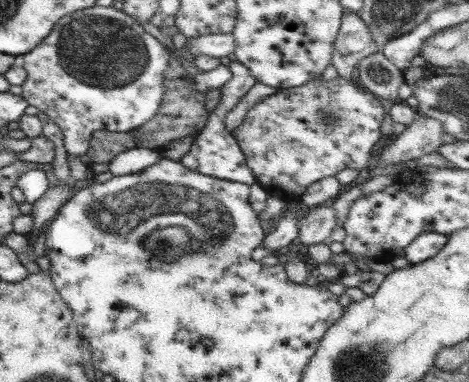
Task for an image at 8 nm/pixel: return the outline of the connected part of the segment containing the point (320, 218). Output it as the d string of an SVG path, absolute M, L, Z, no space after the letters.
M316 206L299 221L299 234L296 242L302 245L322 243L336 228L336 212L332 207Z

